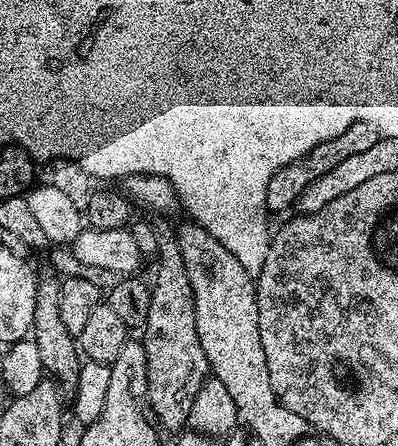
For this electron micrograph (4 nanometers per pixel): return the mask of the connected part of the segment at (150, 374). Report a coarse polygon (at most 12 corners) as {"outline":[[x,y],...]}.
{"outline":[[150,225],[159,270],[141,331],[145,401],[182,430],[208,380],[178,232]]}

